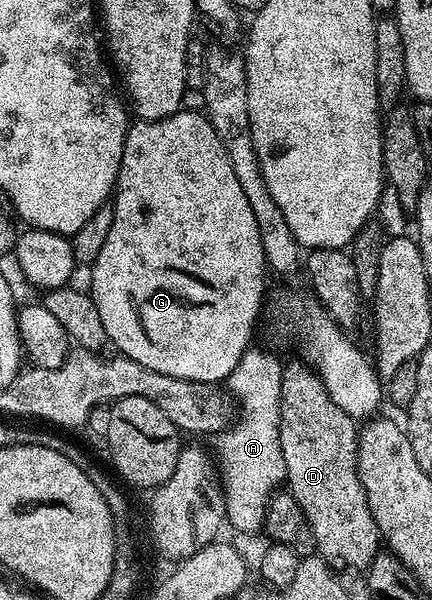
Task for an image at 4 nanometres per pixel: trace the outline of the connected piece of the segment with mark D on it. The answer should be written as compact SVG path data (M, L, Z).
M303 360L287 363L282 372L282 396L280 397L280 443L282 460L286 460L287 493L298 500L298 508L306 516L312 529L316 554L324 559L333 571L367 571L368 565L381 553L380 529L370 512L368 497L360 479L360 436L357 419L352 418L326 392L319 374Z

